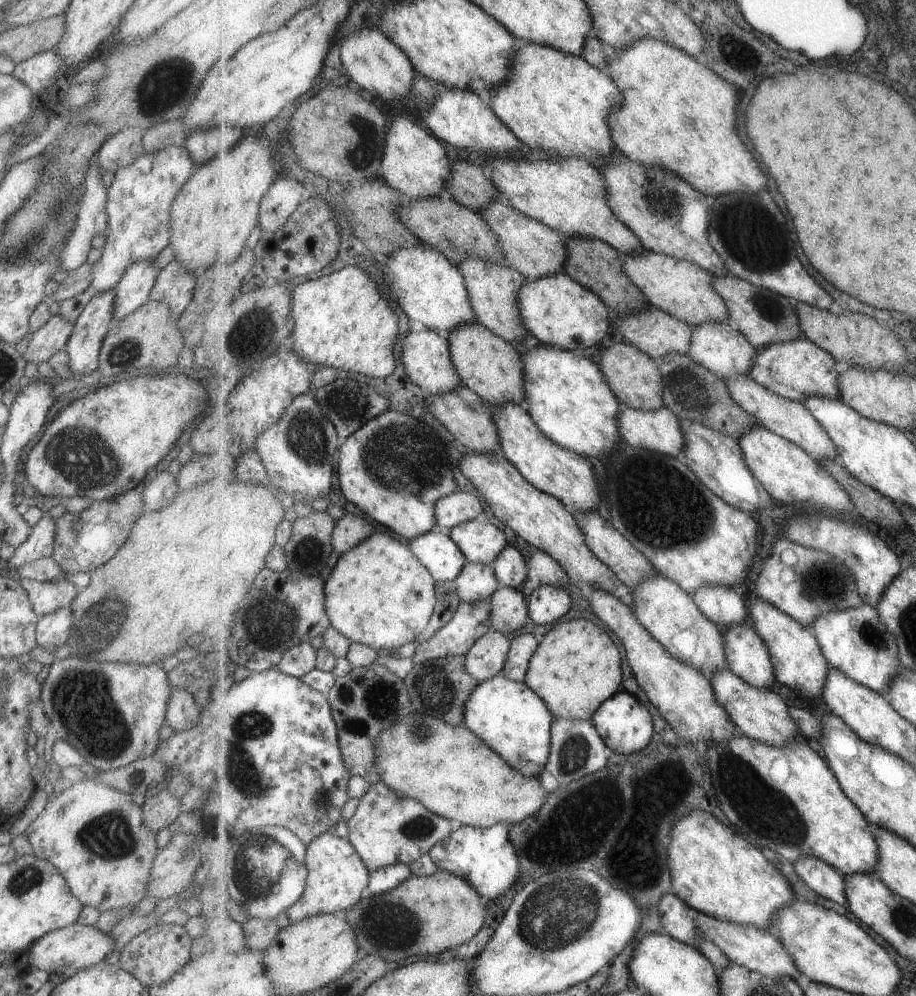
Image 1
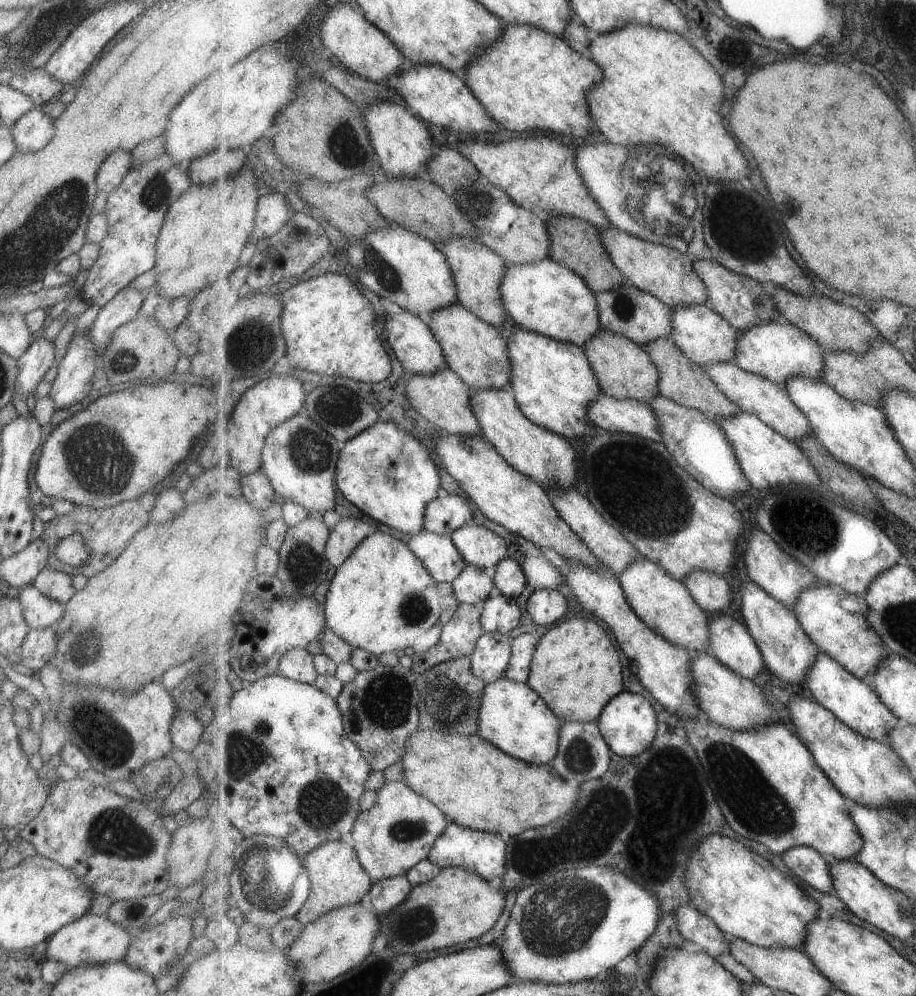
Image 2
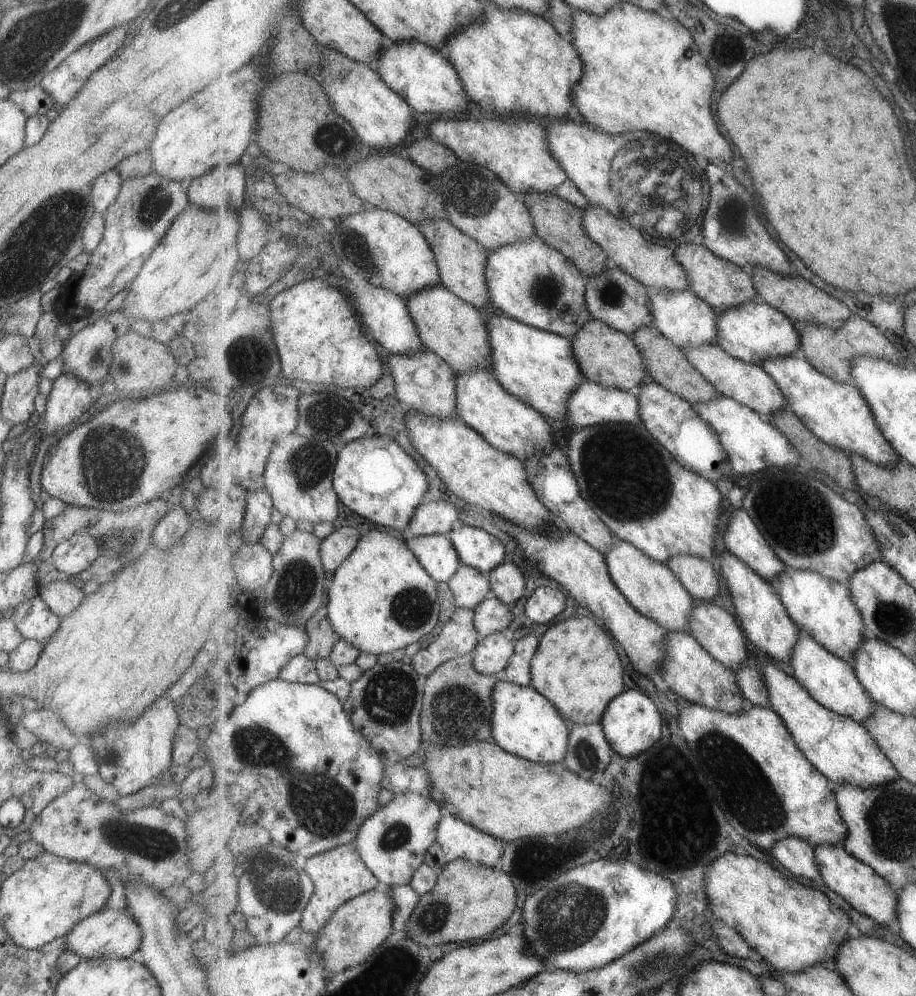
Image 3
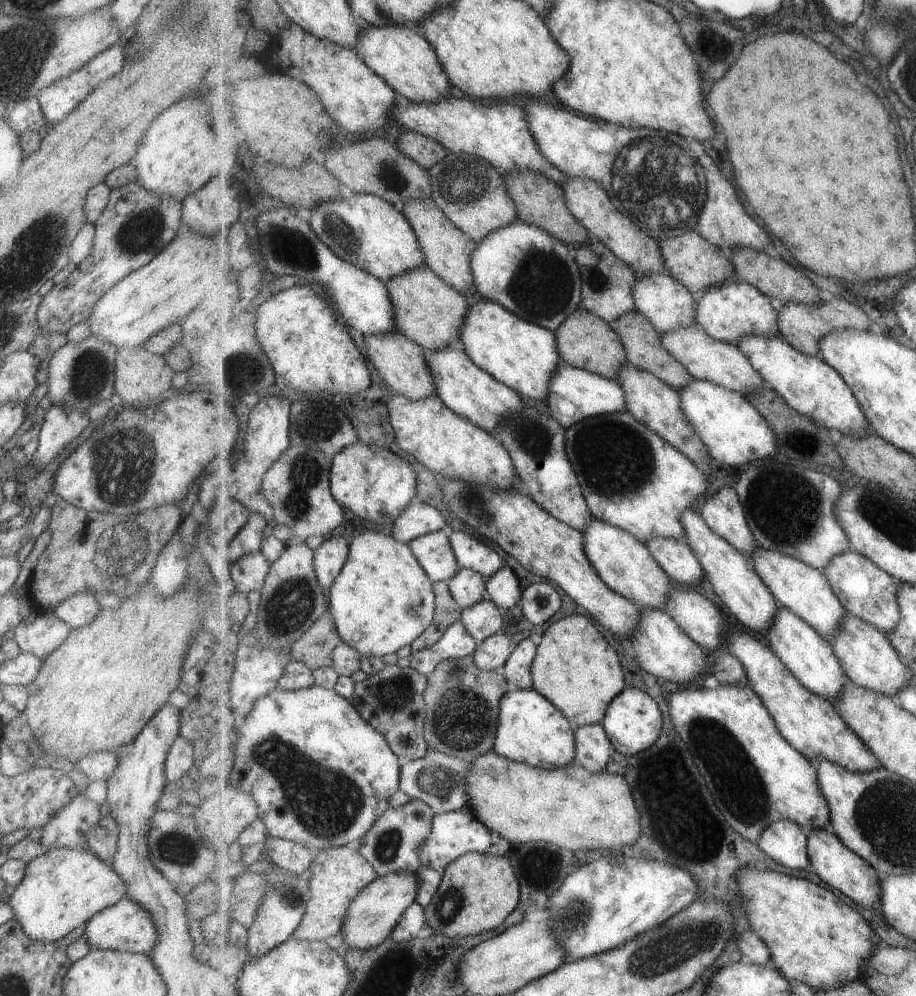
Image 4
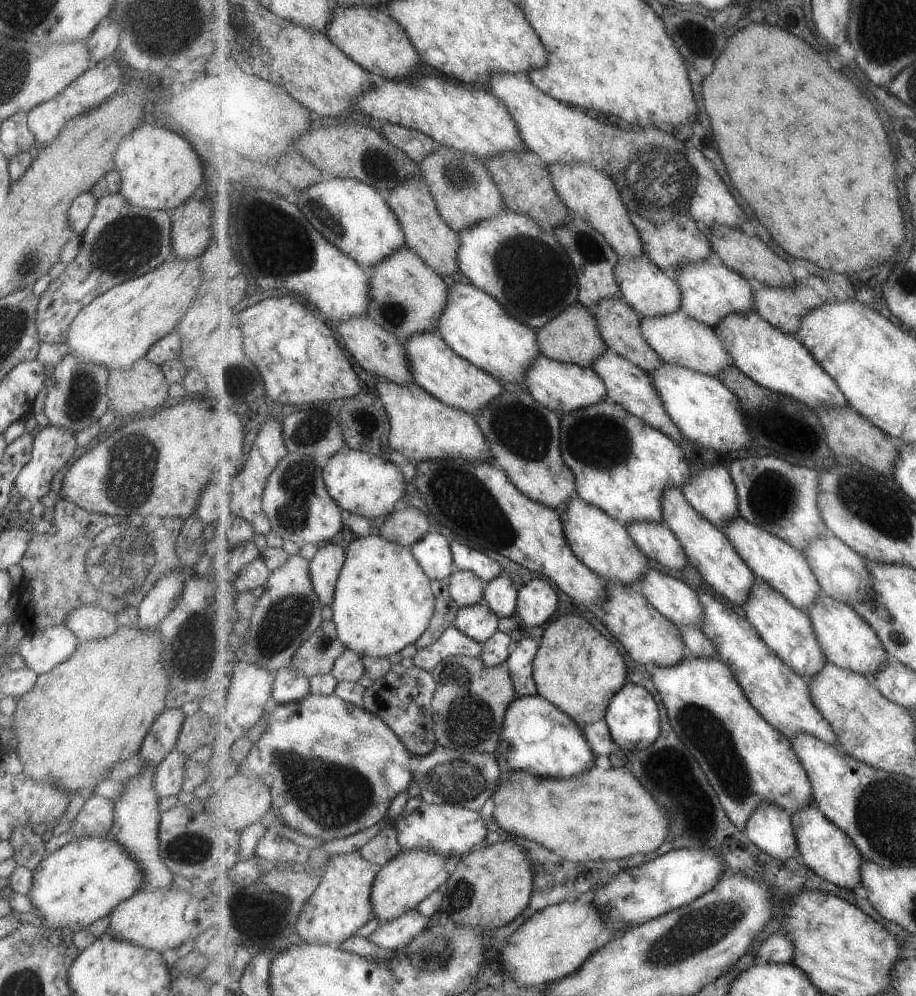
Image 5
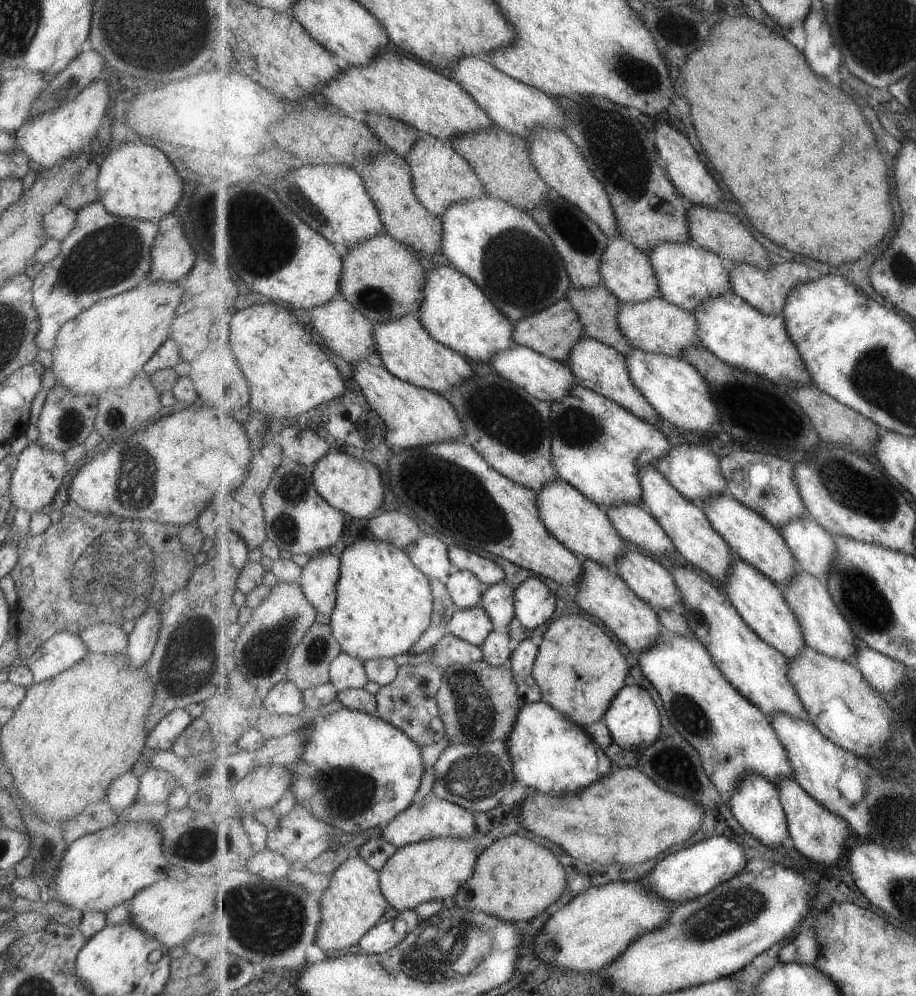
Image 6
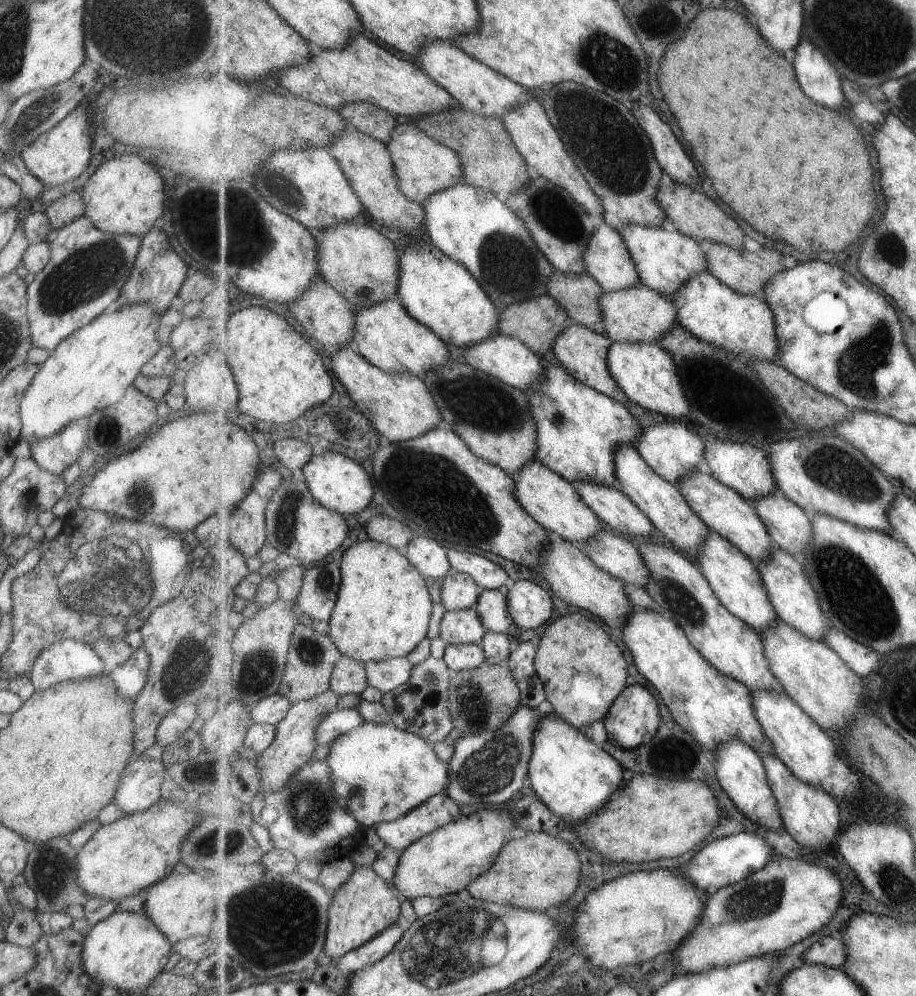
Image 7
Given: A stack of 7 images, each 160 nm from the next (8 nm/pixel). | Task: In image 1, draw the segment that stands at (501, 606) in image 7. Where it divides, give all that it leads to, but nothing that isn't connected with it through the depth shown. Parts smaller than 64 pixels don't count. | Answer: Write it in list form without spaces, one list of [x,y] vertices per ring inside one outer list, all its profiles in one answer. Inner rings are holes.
[[[507,546],[493,562],[501,586],[521,588],[529,572],[528,562],[515,546]]]

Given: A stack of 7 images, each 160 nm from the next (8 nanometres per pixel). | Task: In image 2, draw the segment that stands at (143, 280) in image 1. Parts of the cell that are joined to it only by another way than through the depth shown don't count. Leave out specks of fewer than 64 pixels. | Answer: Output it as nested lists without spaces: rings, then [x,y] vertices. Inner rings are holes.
[[[125,285],[113,295],[111,300],[99,308],[88,330],[90,342],[94,344],[97,354],[101,356],[111,340],[113,331],[120,324],[133,320],[139,315],[144,295],[145,293],[139,292],[131,285]]]

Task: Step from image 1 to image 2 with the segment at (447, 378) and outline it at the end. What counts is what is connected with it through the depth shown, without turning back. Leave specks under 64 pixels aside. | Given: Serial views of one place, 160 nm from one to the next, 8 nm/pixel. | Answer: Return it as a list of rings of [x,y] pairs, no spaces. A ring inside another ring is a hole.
[[[402,310],[399,313],[387,314],[385,320],[383,336],[408,375],[434,375],[449,367],[440,340],[421,317],[411,311]]]

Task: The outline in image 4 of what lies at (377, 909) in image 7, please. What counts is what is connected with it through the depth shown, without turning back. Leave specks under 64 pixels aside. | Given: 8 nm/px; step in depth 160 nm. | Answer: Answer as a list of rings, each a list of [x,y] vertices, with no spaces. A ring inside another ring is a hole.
[[[343,845],[320,851],[309,868],[312,897],[301,924],[292,936],[299,940],[324,941],[327,936],[341,933],[349,906],[356,896],[378,876],[378,870],[358,851],[356,846]]]

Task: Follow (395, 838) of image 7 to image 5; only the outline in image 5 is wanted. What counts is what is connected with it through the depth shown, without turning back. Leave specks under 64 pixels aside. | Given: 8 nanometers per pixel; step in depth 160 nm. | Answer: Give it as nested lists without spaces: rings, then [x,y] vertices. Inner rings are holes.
[[[423,801],[409,816],[393,821],[392,825],[405,851],[423,849],[451,859],[480,847],[487,842],[490,834],[488,824],[479,812],[448,802],[438,805]]]

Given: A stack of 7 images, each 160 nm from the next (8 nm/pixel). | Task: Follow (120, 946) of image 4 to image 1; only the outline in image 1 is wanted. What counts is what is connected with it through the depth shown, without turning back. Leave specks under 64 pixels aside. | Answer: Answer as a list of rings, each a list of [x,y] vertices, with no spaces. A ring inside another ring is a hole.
[[[73,923],[45,933],[31,944],[25,952],[28,955],[28,966],[31,970],[47,971],[50,974],[59,966],[73,967],[78,971],[91,965],[102,964],[112,948],[113,941],[108,934],[102,933],[94,926]]]

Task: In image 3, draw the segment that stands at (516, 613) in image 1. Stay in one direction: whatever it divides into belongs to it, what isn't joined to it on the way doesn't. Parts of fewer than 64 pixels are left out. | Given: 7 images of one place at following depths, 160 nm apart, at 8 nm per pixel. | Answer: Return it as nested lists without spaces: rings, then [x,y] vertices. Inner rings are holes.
[[[492,595],[476,606],[475,624],[481,637],[508,629],[516,615],[513,607]]]

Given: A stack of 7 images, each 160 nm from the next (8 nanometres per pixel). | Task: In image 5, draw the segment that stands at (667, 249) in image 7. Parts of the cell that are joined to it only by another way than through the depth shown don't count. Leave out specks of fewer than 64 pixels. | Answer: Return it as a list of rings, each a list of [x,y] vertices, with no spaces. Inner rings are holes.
[[[710,261],[690,262],[671,271],[678,280],[683,295],[681,309],[710,327],[716,328],[720,322],[735,313],[747,314],[756,311],[756,292],[749,279],[728,265]]]

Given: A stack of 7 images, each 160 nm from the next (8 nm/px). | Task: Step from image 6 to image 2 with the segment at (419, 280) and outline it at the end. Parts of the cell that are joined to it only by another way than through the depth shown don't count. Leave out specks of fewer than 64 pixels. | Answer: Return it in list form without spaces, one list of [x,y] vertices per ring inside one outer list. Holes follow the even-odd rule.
[[[460,302],[443,307],[432,314],[429,326],[440,340],[448,366],[472,390],[509,390],[512,382],[512,360],[505,331],[481,320]]]

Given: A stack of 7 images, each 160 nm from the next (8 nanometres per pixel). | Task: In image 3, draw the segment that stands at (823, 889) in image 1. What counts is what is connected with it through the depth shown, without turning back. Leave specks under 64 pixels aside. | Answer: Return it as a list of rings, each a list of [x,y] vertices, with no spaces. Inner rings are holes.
[[[786,836],[775,843],[769,856],[776,858],[791,875],[807,883],[821,876],[816,849],[801,837]]]

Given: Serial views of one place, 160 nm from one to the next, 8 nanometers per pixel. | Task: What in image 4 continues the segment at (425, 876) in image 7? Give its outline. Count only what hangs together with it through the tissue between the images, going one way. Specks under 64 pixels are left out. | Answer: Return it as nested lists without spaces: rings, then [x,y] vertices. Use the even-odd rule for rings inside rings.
[[[399,872],[379,875],[351,902],[348,918],[341,928],[343,945],[337,948],[337,953],[344,955],[347,950],[369,950],[383,944],[400,923],[404,911],[416,901],[419,890],[420,878],[416,873]]]

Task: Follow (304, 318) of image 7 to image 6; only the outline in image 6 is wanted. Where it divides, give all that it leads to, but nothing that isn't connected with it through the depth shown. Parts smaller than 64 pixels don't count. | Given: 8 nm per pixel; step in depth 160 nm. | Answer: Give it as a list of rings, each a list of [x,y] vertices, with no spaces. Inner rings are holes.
[[[337,298],[315,308],[312,311],[312,324],[319,340],[350,363],[371,359],[375,361],[377,358],[378,350],[373,336],[374,322],[363,316],[347,299]]]

